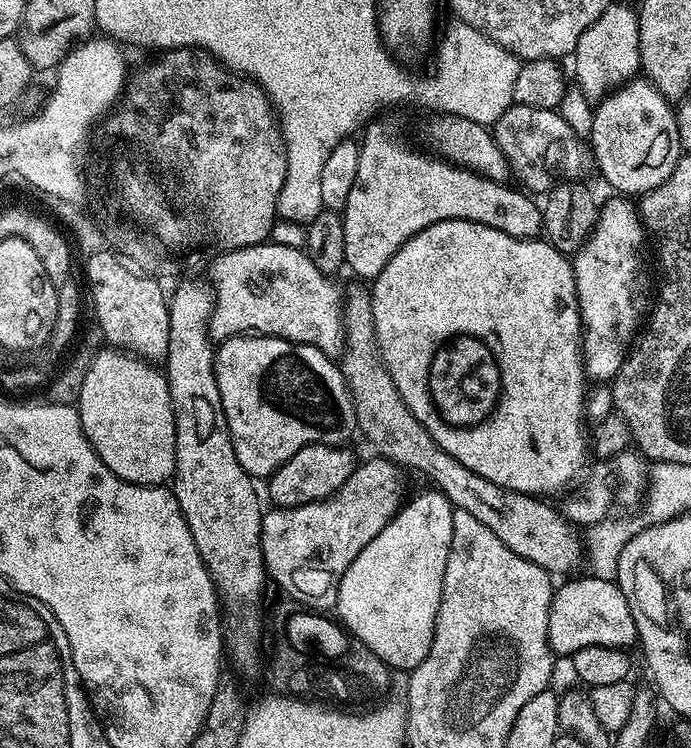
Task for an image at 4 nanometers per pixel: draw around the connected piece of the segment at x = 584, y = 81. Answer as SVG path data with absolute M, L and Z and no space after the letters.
M613 2L606 10L602 10L602 14L598 14L596 21L582 34L582 38L578 38L575 60L575 87L593 102L603 100L613 88L633 79L641 71L637 9Z

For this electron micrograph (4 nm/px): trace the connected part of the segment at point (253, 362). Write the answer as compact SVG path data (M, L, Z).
M245 334L242 336L231 336L230 339L223 341L215 349L216 358L216 381L218 382L218 394L222 398L222 410L226 414L226 422L228 423L228 435L232 437L232 445L236 451L238 462L242 466L242 470L246 470L248 475L253 478L267 478L272 473L277 472L282 465L290 458L294 458L294 454L298 454L298 450L302 450L306 446L314 446L315 444L330 444L333 446L344 446L349 442L348 439L353 435L357 435L356 411L354 410L354 402L352 395L348 389L348 383L344 380L344 376L340 372L340 365L333 357L328 356L322 350L318 350L309 344L293 344L290 340L283 340L277 336L258 336L255 334Z

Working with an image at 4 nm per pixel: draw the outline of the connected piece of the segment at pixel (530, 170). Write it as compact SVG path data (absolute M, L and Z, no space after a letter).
M515 104L504 111L502 118L496 120L494 135L502 154L506 154L506 158L510 162L513 177L517 181L520 179L525 184L523 187L529 193L547 194L552 191L554 182L576 182L580 180L578 178L580 171L584 168L586 148L585 145L584 148L580 145L583 144L581 137L574 134L574 130L568 125L566 118L560 115L559 111L551 108L531 108L525 104Z

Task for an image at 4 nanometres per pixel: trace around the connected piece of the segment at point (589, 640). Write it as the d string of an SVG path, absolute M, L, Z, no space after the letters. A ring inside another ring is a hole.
M586 574L582 580L572 580L576 578L567 579L564 585L557 587L552 593L552 613L550 614L550 626L548 627L548 642L552 645L553 653L557 657L564 656L570 658L578 650L582 650L586 646L606 646L607 648L623 648L625 650L631 649L631 644L637 643L638 637L636 635L636 623L634 622L634 614L630 614L630 602L626 602L626 594L622 594L620 585L615 580L603 580L597 576Z

